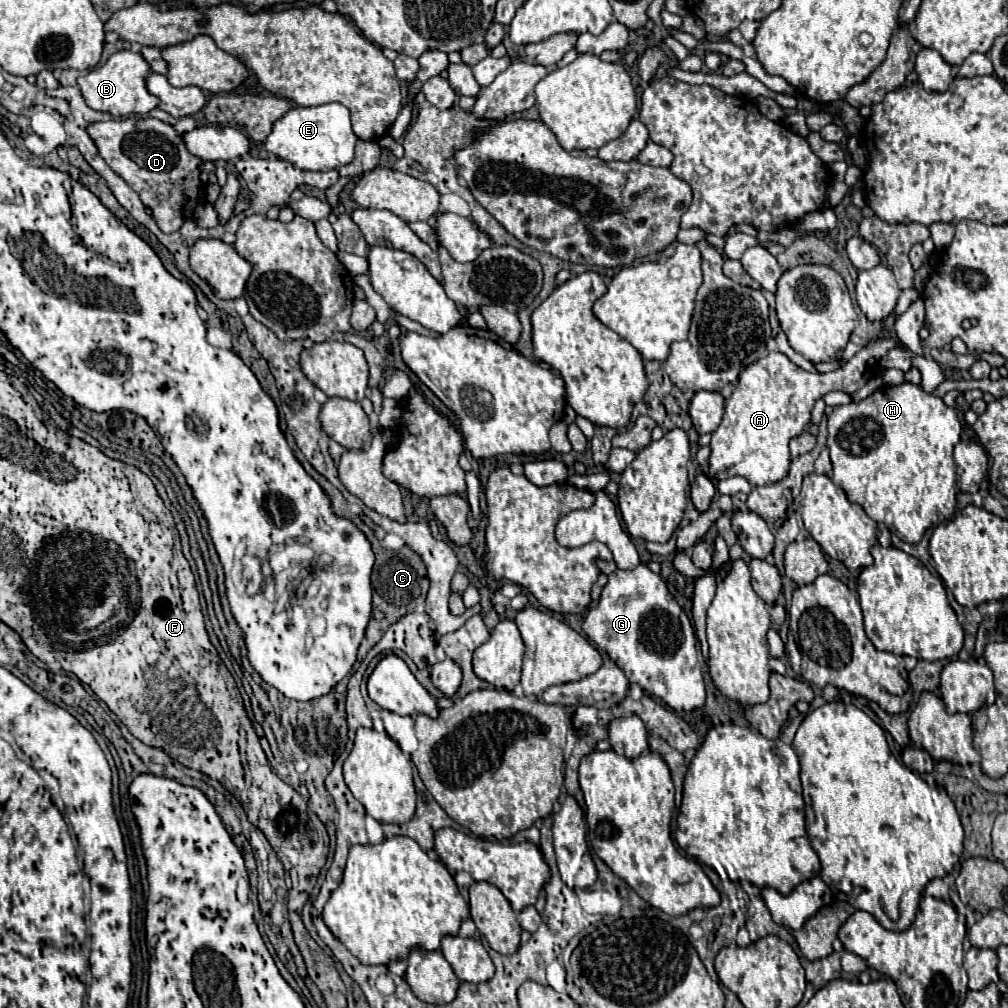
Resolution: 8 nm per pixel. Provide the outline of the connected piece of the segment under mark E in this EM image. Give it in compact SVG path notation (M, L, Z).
M326 103L318 107L292 107L274 123L264 147L268 153L290 161L300 169L330 171L352 161L356 141L358 137L350 125L350 111L342 103Z

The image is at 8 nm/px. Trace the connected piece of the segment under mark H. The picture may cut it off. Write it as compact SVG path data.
M914 383L884 385L878 391L874 391L870 397L866 397L864 401L860 401L860 403L850 403L850 407L834 407L834 413L828 417L828 451L830 451L832 465L834 465L832 481L838 487L844 489L844 493L846 493L846 497L850 501L860 503L862 509L866 511L866 515L870 519L874 519L876 523L884 523L902 541L906 541L906 543L918 543L928 527L944 523L956 511L956 493L958 493L958 489L956 489L956 463L952 459L952 451L954 451L954 445L961 440L961 424L955 408L944 405L944 401L940 397L934 397L934 395L926 393L920 385L914 385Z

